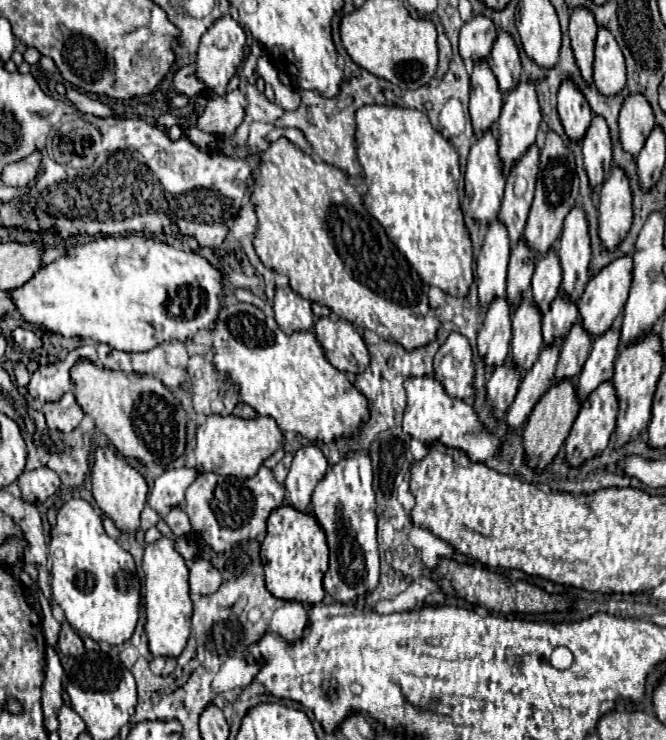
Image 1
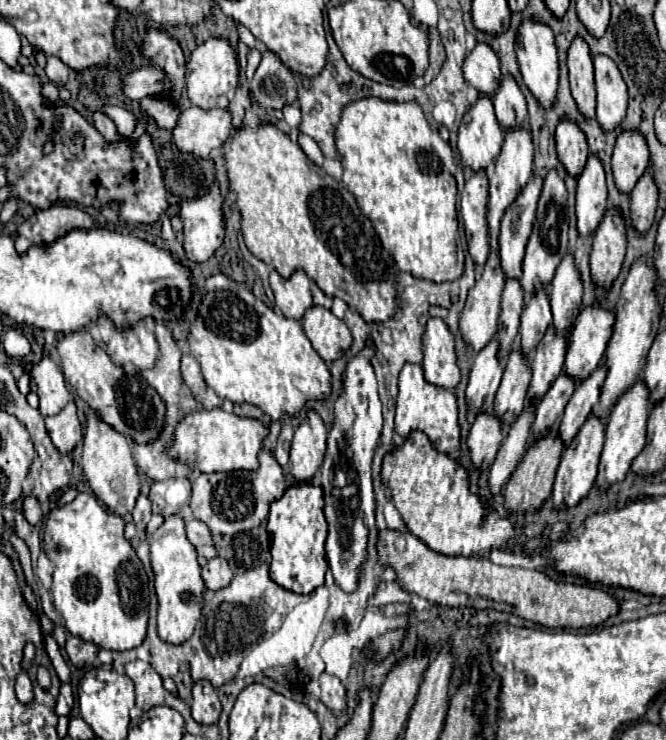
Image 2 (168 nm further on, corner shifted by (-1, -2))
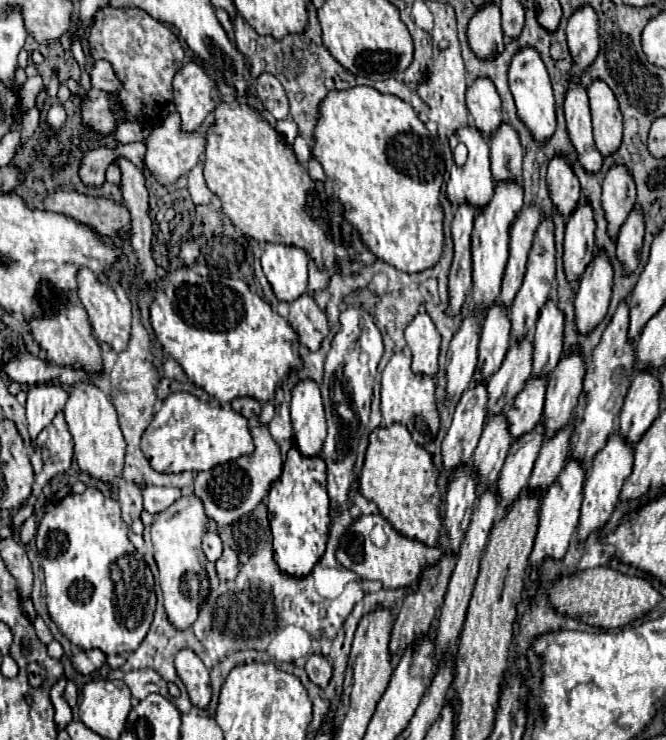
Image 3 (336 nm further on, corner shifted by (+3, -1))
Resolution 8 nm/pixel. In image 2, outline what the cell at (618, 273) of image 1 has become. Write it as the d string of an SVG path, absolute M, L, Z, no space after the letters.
M601 305L587 307L579 313L569 333L569 345L563 371L581 383L603 359L605 347L613 331L615 315Z

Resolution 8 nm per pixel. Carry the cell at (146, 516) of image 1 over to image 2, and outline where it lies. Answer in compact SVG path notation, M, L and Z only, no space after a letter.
M147 495L137 497L137 503L135 503L133 511L131 511L131 517L133 517L133 523L137 525L137 529L145 531L145 525L151 519L151 501L147 499Z

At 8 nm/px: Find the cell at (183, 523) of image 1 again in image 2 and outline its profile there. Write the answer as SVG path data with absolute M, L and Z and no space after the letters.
M189 519L187 521L187 537L189 541L197 547L197 553L203 555L205 559L213 559L217 557L217 549L213 545L213 539L211 539L211 533L209 533L209 527L197 519Z

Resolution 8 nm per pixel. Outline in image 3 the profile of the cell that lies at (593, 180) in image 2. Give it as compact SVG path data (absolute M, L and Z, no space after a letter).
M579 200L577 208L567 218L565 226L565 274L567 280L577 280L589 260L593 258L595 248L595 214L587 200Z

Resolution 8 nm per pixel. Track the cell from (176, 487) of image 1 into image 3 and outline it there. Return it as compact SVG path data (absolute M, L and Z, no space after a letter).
M147 486L143 488L143 506L149 514L159 514L167 510L177 498L181 498L181 490L173 486Z

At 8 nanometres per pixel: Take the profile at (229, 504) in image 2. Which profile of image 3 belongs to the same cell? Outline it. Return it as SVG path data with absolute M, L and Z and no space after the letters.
M253 426L251 436L255 442L255 452L251 456L241 456L209 472L199 472L193 482L193 494L203 502L207 518L213 520L217 526L227 526L241 520L243 516L249 516L269 494L271 484L277 482L281 476L283 460L279 454L279 446L273 442L267 426Z

